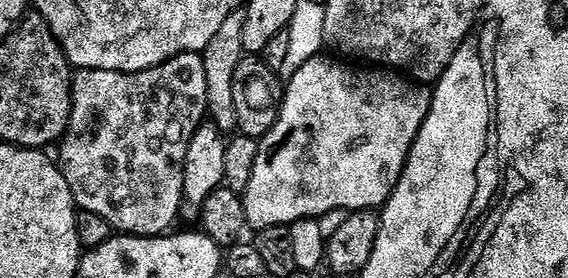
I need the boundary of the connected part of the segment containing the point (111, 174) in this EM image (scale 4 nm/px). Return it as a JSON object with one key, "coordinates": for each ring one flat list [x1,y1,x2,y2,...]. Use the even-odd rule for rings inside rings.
{"coordinates":[[188,51,184,55,174,57,166,61,161,67,151,67,149,71,142,71,139,74,121,73,118,71,85,71,77,70,72,76,72,116,68,122,67,132,59,144,60,159,58,166,64,172,66,181,70,185,70,193,76,198,76,206,80,211,89,211,102,221,106,221,112,226,113,232,123,233,125,235,143,235,145,237,159,237,169,230,168,227,177,218,182,215,182,181,184,180,184,158,186,149,194,137,194,133,205,122,208,115,208,94,206,93,206,65,204,64,203,54],[92,99,96,103,104,103,100,107,100,124,96,127,96,136,93,139,84,139,84,115,92,111]]}

